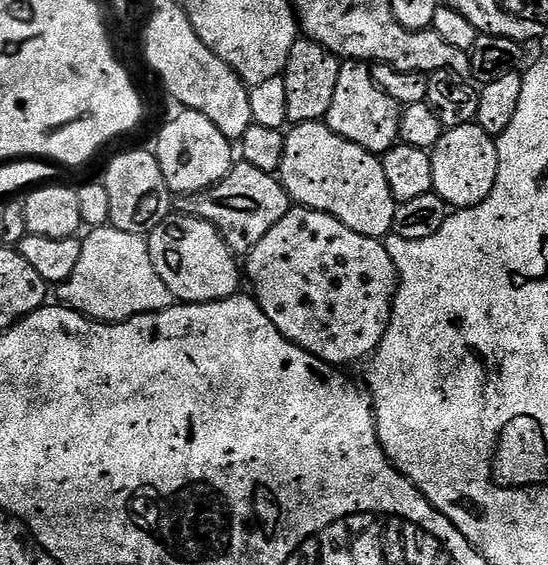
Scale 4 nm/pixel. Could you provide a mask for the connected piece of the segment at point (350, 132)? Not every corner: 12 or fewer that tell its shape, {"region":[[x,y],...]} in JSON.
{"region":[[340,62],[325,120],[382,157],[400,142],[401,104],[366,62]]}

